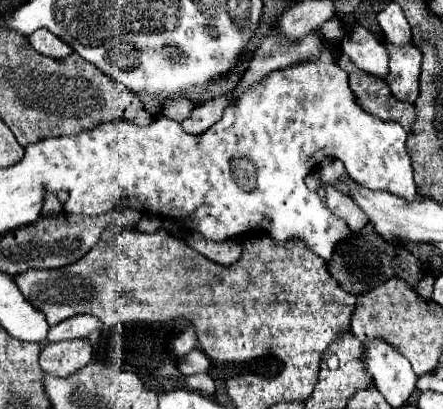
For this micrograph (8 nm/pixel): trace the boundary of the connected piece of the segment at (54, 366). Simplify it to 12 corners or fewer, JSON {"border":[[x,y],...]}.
{"border":[[89,339],[45,343],[39,367],[73,375],[91,361]]}

